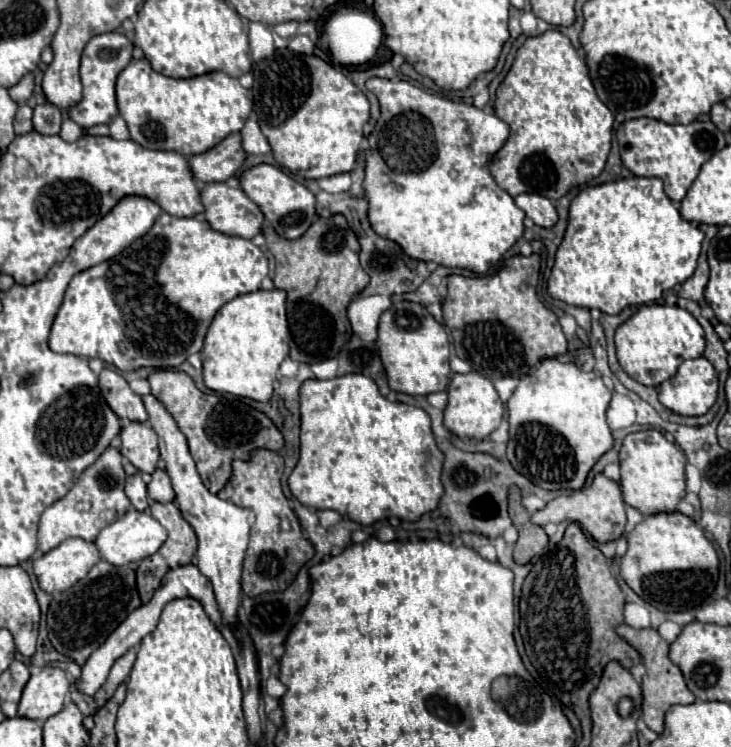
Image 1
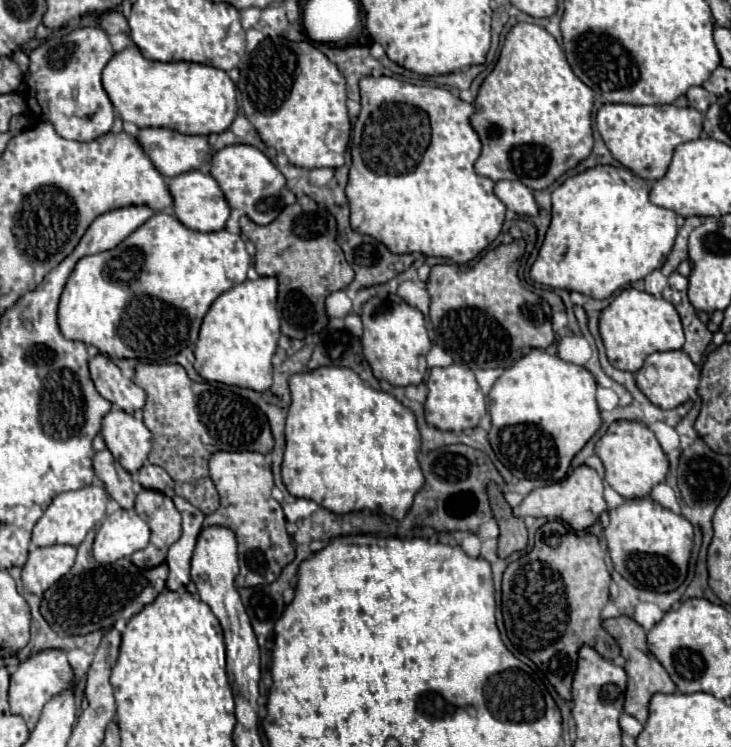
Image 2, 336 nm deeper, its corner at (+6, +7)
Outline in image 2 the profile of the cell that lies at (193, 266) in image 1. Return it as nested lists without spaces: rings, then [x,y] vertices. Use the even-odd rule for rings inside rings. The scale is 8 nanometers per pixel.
[[[155,213],[115,249],[79,259],[61,295],[59,329],[67,339],[95,345],[109,357],[169,359],[187,347],[187,343],[197,341],[207,309],[223,291],[247,279],[249,261],[241,235],[233,235],[225,229],[199,233],[187,229],[171,214]]]

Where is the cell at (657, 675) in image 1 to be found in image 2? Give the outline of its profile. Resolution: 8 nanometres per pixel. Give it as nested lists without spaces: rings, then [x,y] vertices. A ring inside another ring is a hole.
[[[615,617],[615,619],[605,619],[603,621],[605,631],[617,641],[621,655],[625,657],[625,673],[629,677],[627,681],[627,693],[625,693],[625,713],[633,715],[639,723],[647,721],[647,711],[649,711],[649,699],[653,693],[675,693],[675,683],[669,679],[667,671],[661,667],[661,663],[655,659],[655,655],[647,647],[647,633],[645,629],[635,623],[631,617]]]

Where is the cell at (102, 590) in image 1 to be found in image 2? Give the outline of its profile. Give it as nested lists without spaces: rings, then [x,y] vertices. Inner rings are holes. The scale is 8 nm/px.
[[[97,527],[89,531],[85,543],[77,547],[77,561],[71,571],[49,587],[41,601],[41,615],[59,635],[85,635],[111,627],[117,619],[131,619],[145,605],[149,605],[159,593],[165,591],[165,579],[169,569],[165,563],[153,569],[139,569],[129,559],[119,559],[113,565],[99,565],[91,555],[91,545]]]

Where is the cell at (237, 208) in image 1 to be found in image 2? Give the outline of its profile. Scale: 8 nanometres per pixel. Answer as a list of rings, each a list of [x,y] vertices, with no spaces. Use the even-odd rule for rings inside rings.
[[[189,171],[173,177],[169,181],[169,193],[173,195],[173,211],[185,227],[193,227],[195,231],[221,231],[225,229],[225,221],[229,219],[229,205],[225,201],[225,195],[221,193],[217,181],[211,175],[205,175],[201,171]]]

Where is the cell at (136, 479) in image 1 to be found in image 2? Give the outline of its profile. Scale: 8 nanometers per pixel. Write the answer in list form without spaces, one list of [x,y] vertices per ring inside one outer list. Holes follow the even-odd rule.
[[[109,449],[95,453],[93,471],[95,477],[103,483],[107,495],[115,499],[123,509],[131,509],[135,505],[136,493],[133,491],[131,475],[115,461]]]

